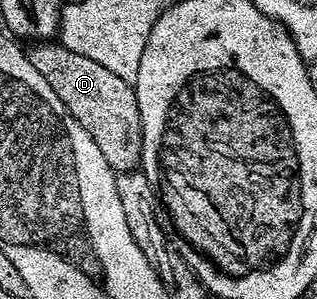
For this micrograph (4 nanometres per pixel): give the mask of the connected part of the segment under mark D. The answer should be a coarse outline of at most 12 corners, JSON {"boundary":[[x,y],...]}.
{"boundary":[[59,42],[30,66],[113,172],[140,163],[133,85]]}

